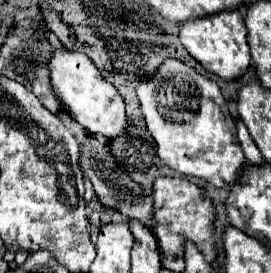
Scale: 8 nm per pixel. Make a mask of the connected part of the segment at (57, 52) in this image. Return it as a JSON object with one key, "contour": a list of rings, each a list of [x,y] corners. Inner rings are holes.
{"contour":[[[63,44],[59,48],[53,48],[51,60],[49,60],[49,76],[51,76],[53,92],[61,100],[65,110],[93,136],[115,138],[129,126],[129,120],[125,114],[125,102],[121,94],[113,84],[109,84],[101,76],[101,72],[95,68],[95,64],[87,54],[71,52]]]}

